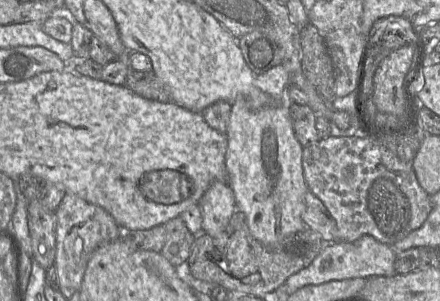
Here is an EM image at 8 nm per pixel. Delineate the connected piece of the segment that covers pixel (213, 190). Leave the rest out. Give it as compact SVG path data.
M213 181L198 203L203 233L218 236L227 228L236 211L235 194L225 181Z

